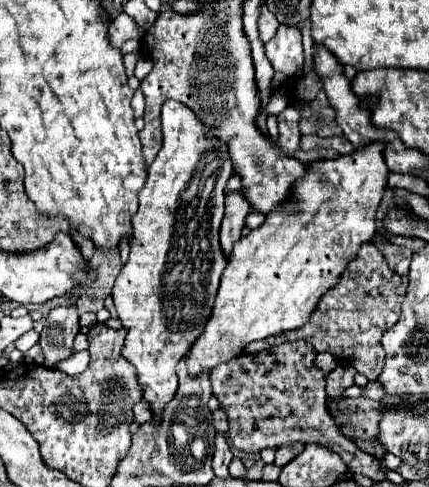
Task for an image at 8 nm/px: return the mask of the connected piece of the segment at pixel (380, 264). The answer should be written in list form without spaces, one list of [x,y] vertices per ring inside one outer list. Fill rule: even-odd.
[[[365,242],[357,258],[349,262],[349,270],[345,270],[337,286],[329,290],[317,304],[315,314],[305,324],[305,340],[311,342],[317,352],[329,352],[347,364],[351,364],[357,356],[357,372],[367,380],[377,380],[385,362],[381,336],[397,322],[405,286],[405,276],[395,274],[387,266],[385,256],[375,248],[373,242]]]

